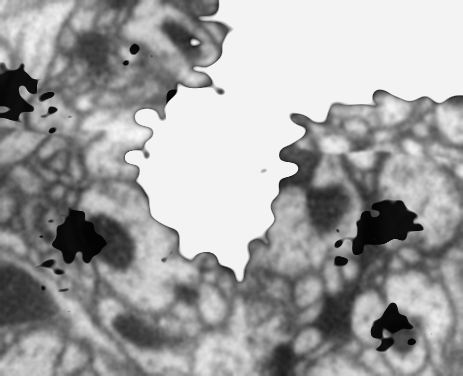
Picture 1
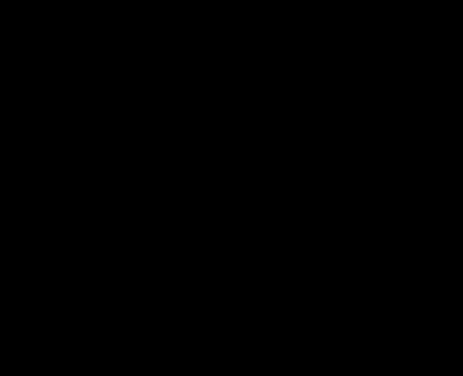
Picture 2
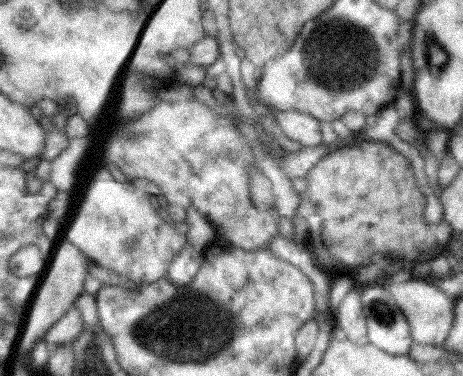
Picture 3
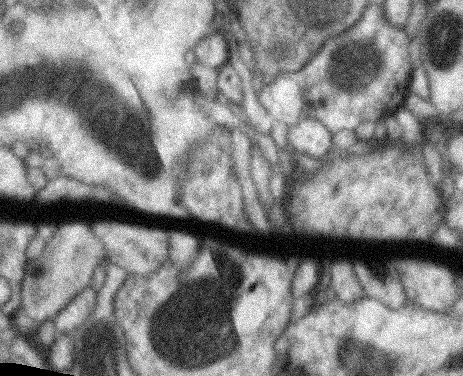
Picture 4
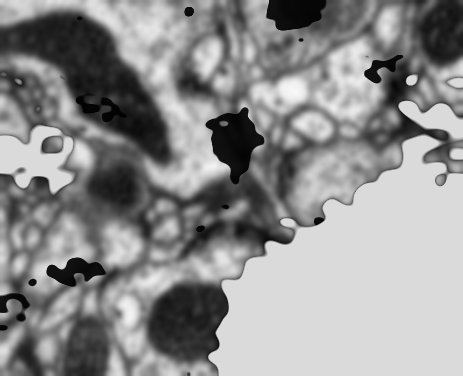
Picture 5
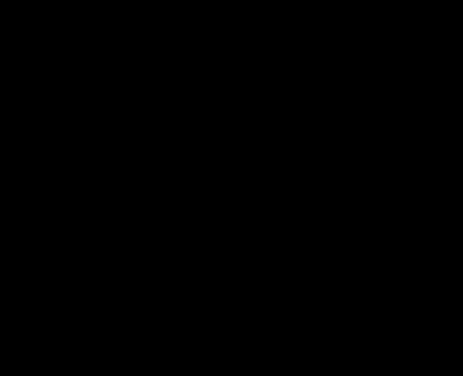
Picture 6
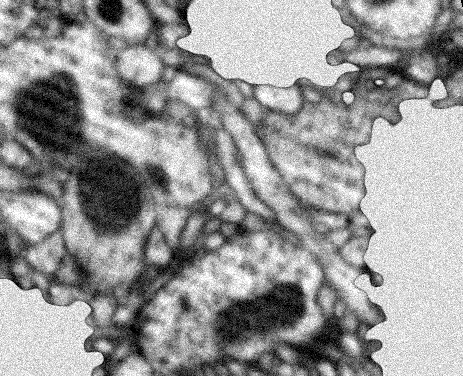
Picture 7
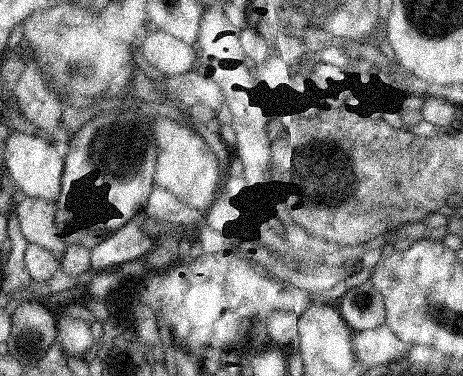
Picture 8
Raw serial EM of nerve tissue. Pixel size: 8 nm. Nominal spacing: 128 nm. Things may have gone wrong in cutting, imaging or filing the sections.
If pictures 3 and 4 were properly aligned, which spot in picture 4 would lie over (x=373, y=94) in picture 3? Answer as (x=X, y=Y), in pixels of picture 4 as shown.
(x=388, y=102)

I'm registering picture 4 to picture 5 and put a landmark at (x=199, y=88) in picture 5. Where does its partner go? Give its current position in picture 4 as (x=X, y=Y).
(x=192, y=85)

